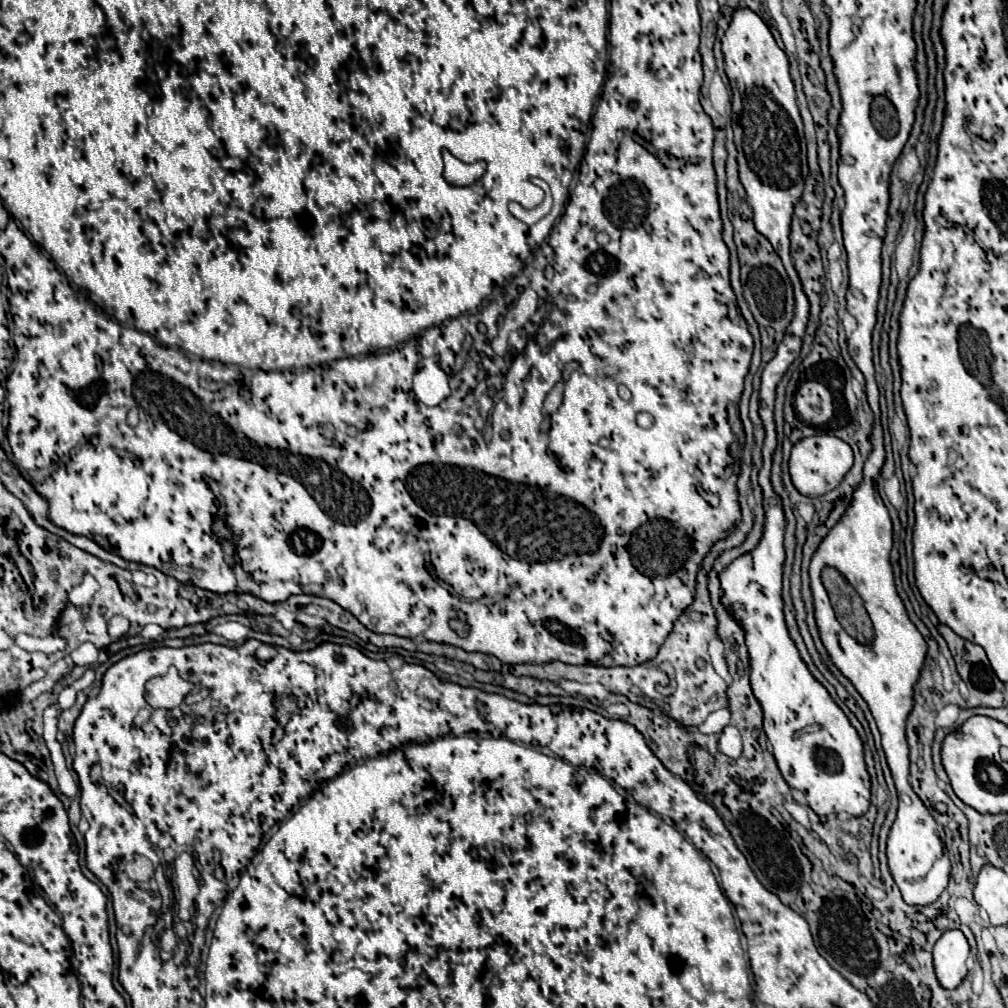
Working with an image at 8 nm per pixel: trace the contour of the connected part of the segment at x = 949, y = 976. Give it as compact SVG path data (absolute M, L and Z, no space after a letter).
M948 930L937 940L933 948L935 974L943 988L957 988L967 974L965 960L969 956L969 944L960 930Z

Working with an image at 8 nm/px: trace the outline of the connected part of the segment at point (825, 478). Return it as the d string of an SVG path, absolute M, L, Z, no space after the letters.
M829 434L799 440L793 446L791 458L789 458L791 482L803 496L809 496L809 498L817 498L817 496L827 494L829 490L833 490L843 480L843 476L849 472L851 466L853 466L853 452L851 452L849 444L845 444L843 440L829 436Z

